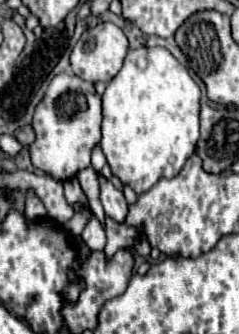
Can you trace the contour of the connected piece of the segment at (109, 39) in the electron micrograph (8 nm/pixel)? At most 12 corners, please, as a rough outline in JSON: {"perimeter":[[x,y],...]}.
{"perimeter":[[100,22],[76,42],[76,76],[110,82],[128,54],[126,34]]}

